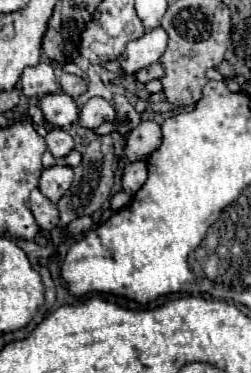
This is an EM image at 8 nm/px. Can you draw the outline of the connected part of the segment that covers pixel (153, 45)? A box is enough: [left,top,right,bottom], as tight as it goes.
[118,26,168,74]

